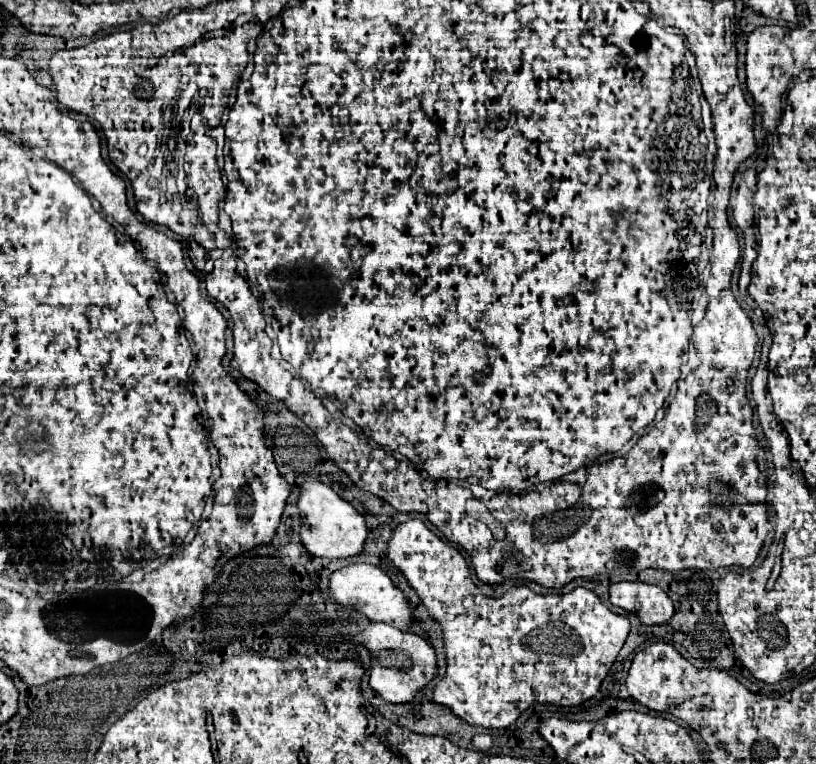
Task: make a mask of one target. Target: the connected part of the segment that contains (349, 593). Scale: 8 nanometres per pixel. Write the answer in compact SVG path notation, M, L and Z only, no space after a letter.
M349 564L341 572L335 572L331 576L331 596L335 602L347 606L347 608L357 608L363 612L371 622L383 622L391 624L403 632L409 632L409 626L413 622L413 610L407 600L407 596L391 582L391 578L377 566L371 564Z

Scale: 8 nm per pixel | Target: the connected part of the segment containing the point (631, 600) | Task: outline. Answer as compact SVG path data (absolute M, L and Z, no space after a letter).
M643 582L611 584L611 604L633 612L647 626L669 624L675 614L671 598L659 588Z

